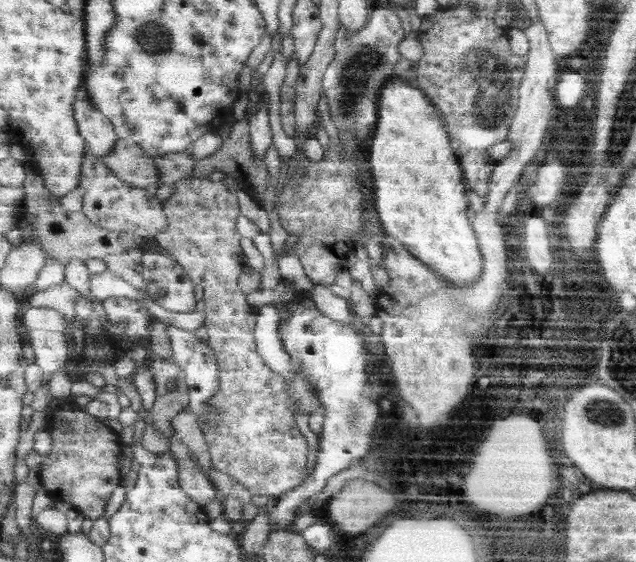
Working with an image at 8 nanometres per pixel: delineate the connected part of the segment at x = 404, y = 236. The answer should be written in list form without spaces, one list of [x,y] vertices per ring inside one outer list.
[[[397,76],[390,78],[382,88],[379,109],[380,121],[370,138],[369,163],[374,181],[372,194],[378,197],[374,202],[382,227],[389,236],[406,246],[412,255],[450,281],[450,285],[468,287],[481,278],[485,261],[476,230],[472,229],[473,223],[468,221],[464,173],[450,147],[450,137],[444,129],[442,115],[420,87],[414,89]]]

